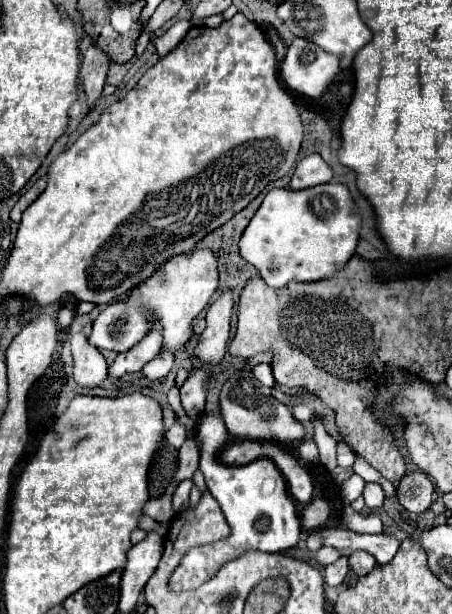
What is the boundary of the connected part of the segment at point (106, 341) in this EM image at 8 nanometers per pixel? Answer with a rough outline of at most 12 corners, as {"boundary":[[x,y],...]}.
{"boundary":[[208,247],[166,259],[94,321],[90,341],[128,351],[156,319],[178,353],[218,289]]}

